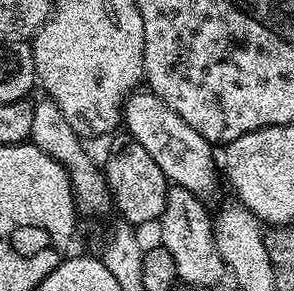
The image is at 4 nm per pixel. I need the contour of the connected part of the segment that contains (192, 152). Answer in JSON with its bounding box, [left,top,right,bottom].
[123,91,222,199]

